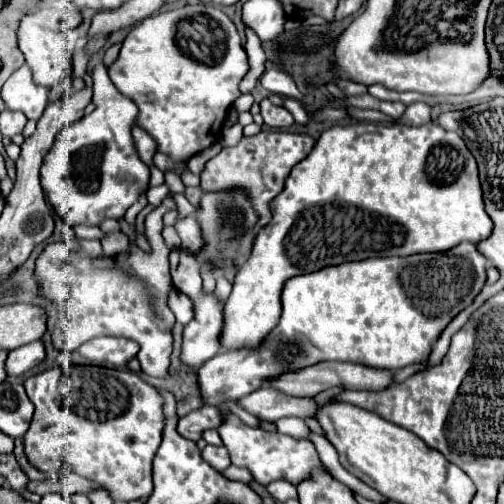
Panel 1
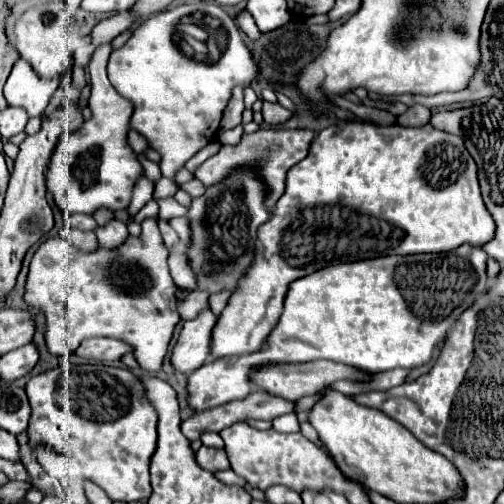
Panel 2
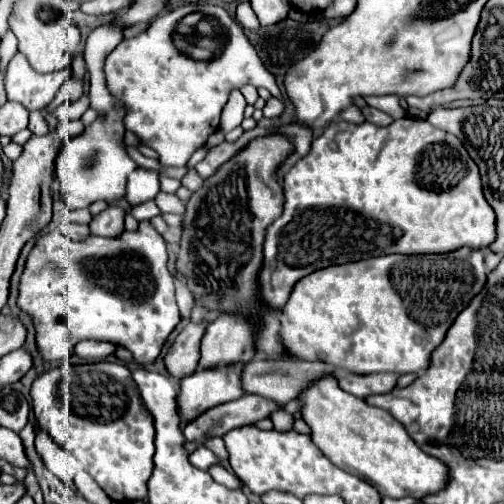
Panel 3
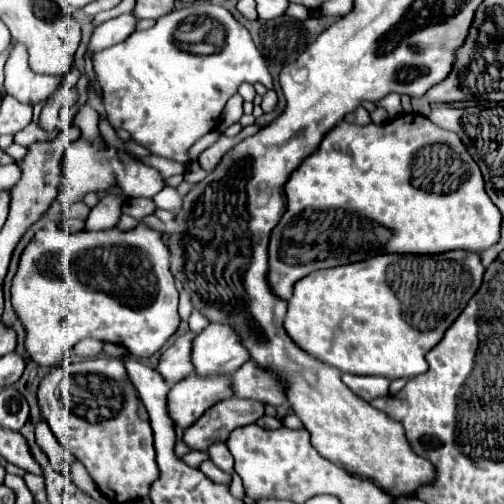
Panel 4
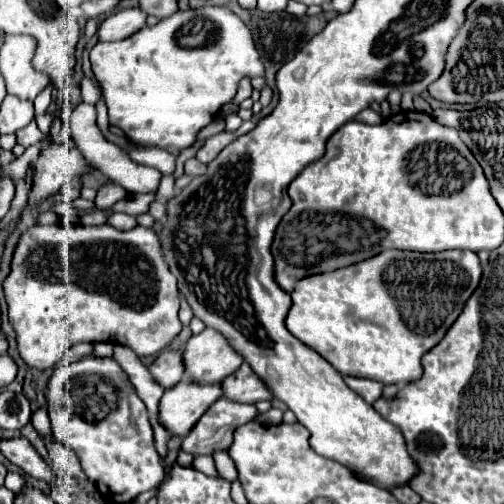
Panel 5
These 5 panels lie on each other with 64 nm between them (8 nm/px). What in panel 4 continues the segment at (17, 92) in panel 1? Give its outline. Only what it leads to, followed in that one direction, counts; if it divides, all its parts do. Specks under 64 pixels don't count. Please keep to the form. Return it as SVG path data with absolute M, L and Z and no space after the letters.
M14 42L14 46L10 48L4 74L6 74L6 82L4 82L6 92L16 100L30 104L50 98L52 92L62 82L56 80L54 76L40 76L32 72L28 66L28 48L24 48L22 42Z

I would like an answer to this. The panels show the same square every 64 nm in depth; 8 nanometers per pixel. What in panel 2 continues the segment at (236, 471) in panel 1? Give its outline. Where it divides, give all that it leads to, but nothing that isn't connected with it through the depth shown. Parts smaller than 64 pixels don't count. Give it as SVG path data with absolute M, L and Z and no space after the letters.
M218 470L218 472L214 472L214 476L216 478L220 478L224 484L228 484L228 486L244 486L244 480L240 480L238 476L236 476L236 472L232 472L232 470Z

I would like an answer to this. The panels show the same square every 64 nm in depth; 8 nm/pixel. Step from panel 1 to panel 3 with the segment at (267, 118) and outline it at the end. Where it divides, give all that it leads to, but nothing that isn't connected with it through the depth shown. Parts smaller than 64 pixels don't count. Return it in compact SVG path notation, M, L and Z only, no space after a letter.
M272 96L272 98L266 102L266 106L264 106L264 116L266 116L266 118L274 118L274 116L282 114L282 110L284 110L284 104L282 104L278 98Z

